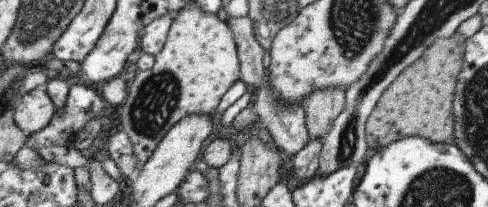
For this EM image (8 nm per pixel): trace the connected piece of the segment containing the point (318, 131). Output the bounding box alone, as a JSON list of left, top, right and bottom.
[303,89,346,139]

